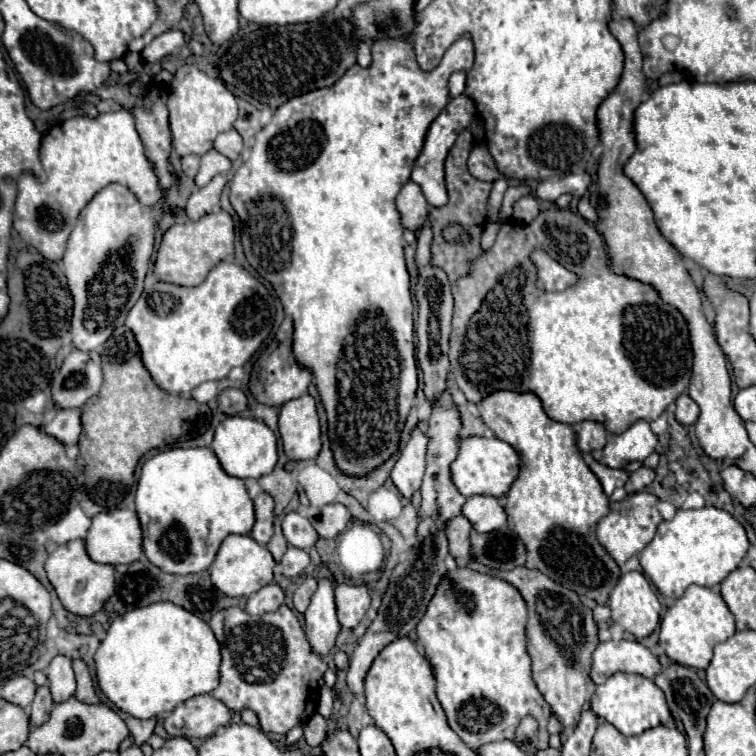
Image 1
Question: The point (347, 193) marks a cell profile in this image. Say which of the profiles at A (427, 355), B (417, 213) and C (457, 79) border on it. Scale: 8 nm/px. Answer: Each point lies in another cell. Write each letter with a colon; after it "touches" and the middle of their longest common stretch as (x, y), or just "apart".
A: touches (414, 329)
B: touches (396, 203)
C: touches (448, 81)

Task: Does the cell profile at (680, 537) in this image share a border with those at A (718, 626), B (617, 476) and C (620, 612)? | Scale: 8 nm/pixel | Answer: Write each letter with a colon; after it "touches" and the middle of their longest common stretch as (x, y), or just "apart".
A: touches (690, 585)
B: apart
C: touches (649, 580)

